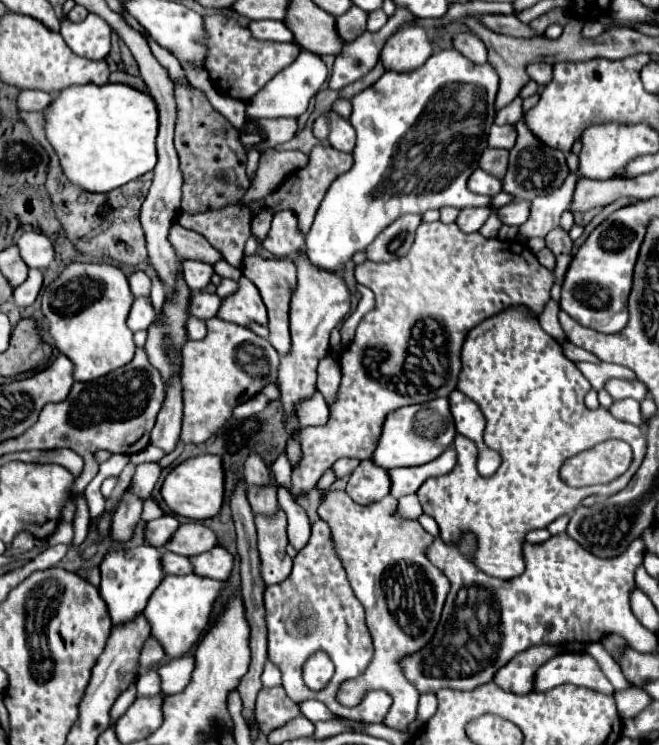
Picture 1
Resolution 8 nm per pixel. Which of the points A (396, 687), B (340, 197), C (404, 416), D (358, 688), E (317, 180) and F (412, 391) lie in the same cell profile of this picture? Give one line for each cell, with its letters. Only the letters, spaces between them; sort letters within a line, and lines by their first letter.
A D
B
C
E
F

